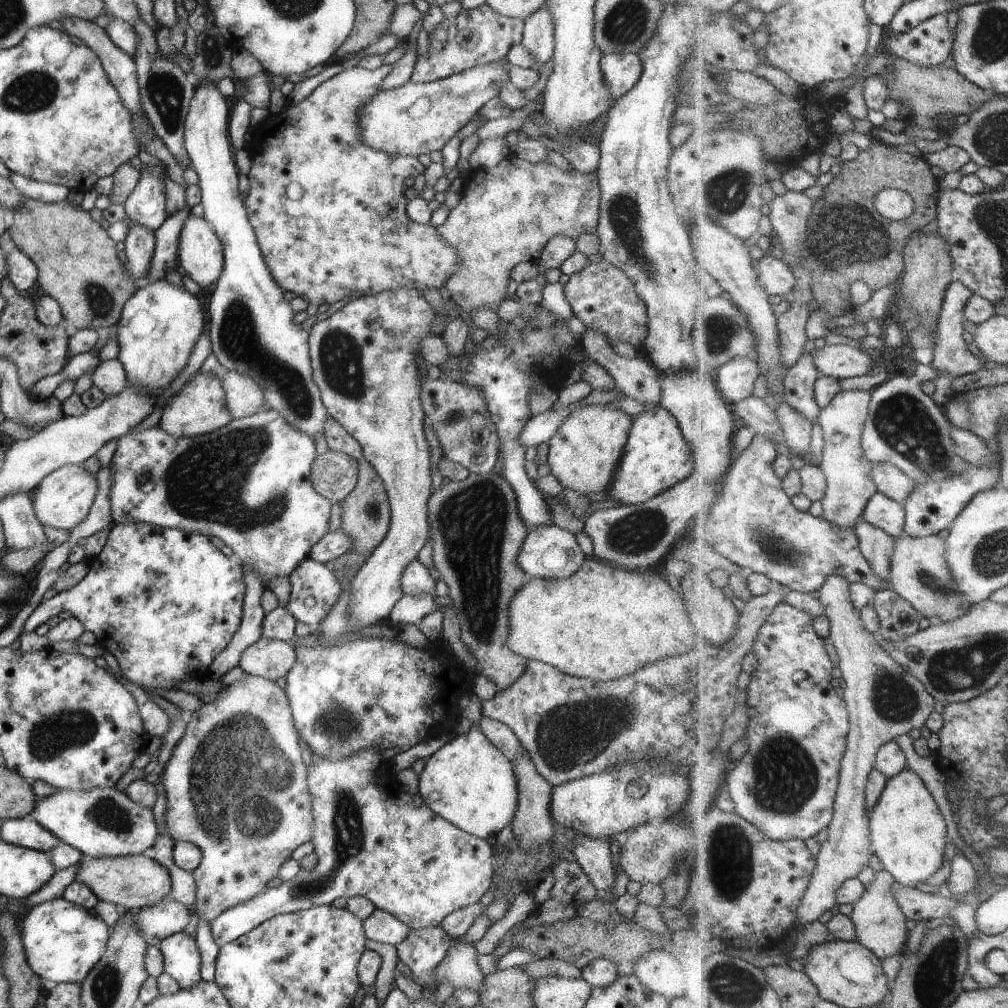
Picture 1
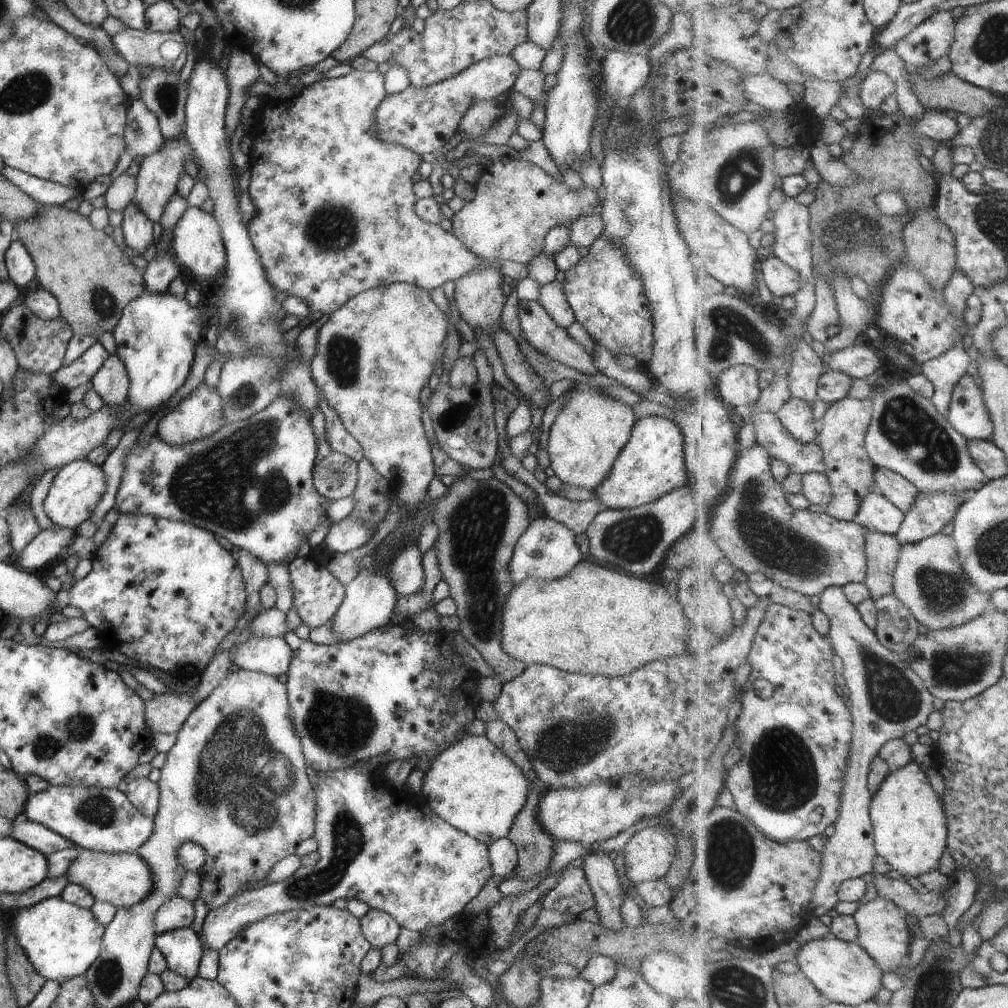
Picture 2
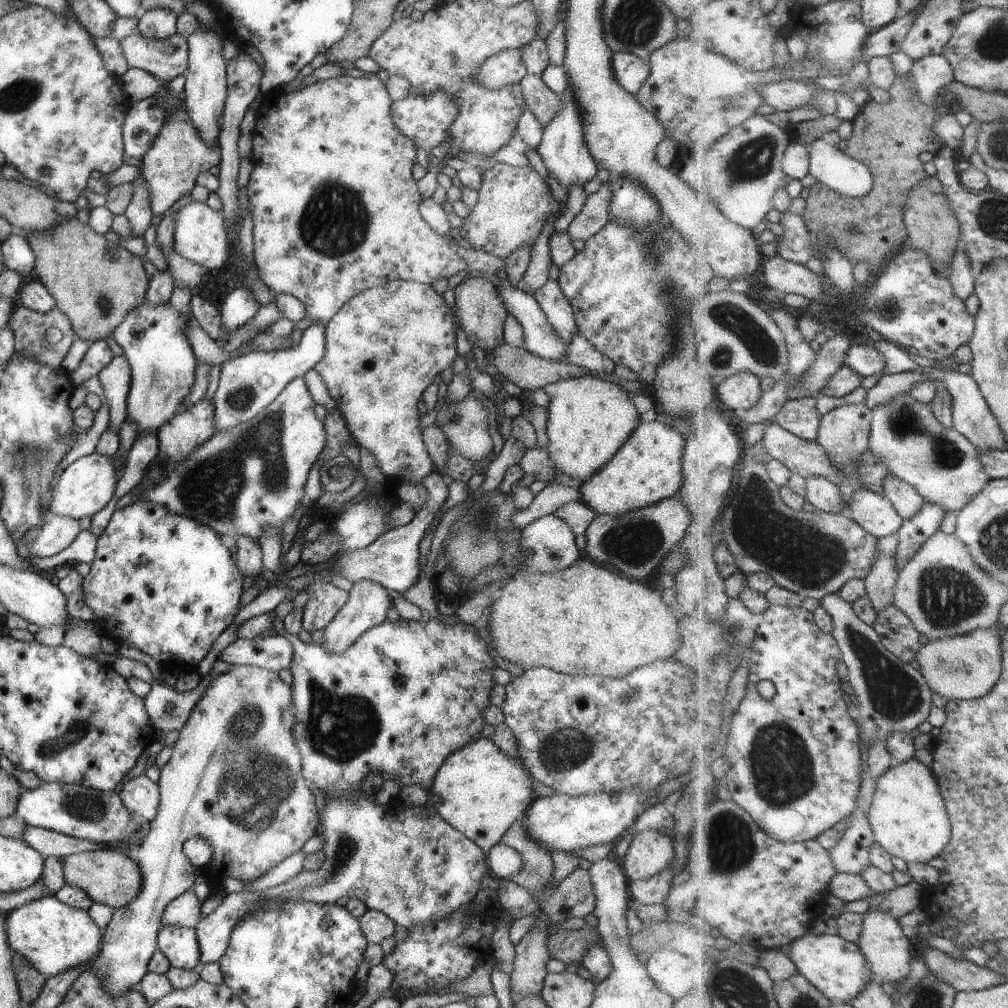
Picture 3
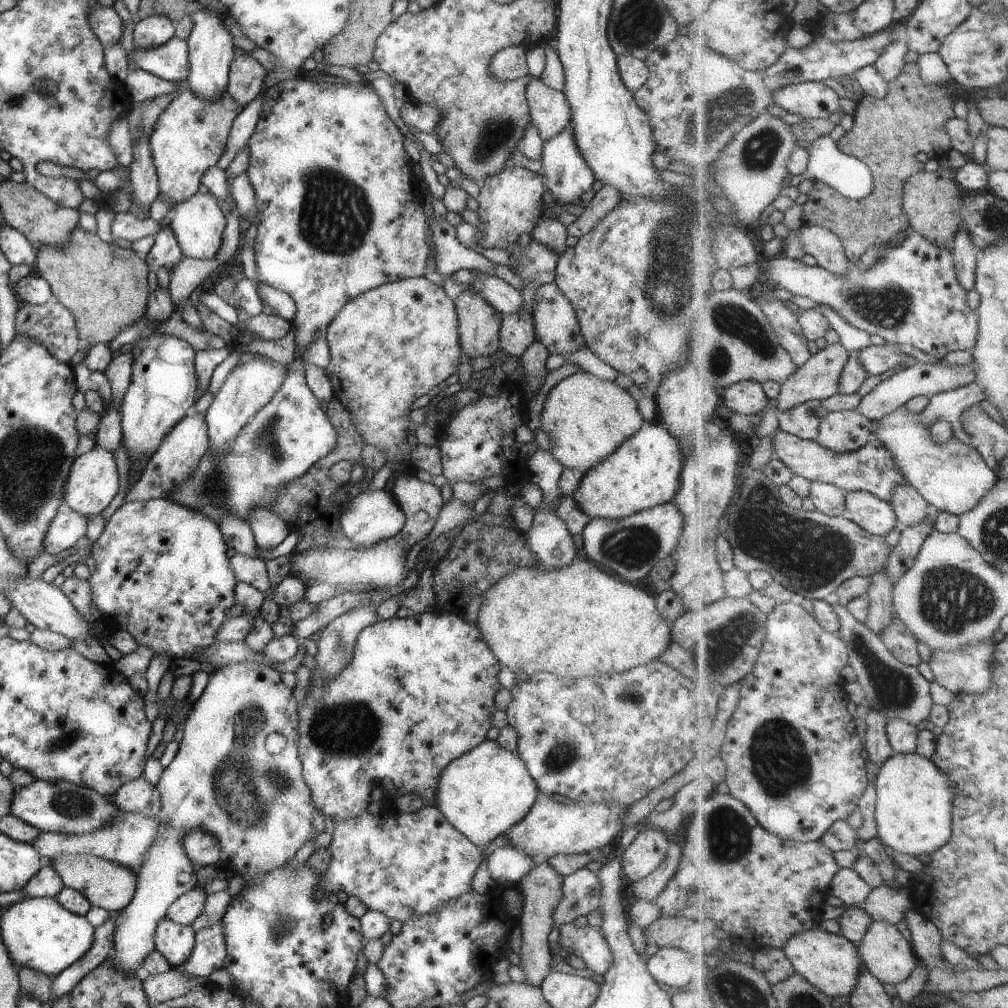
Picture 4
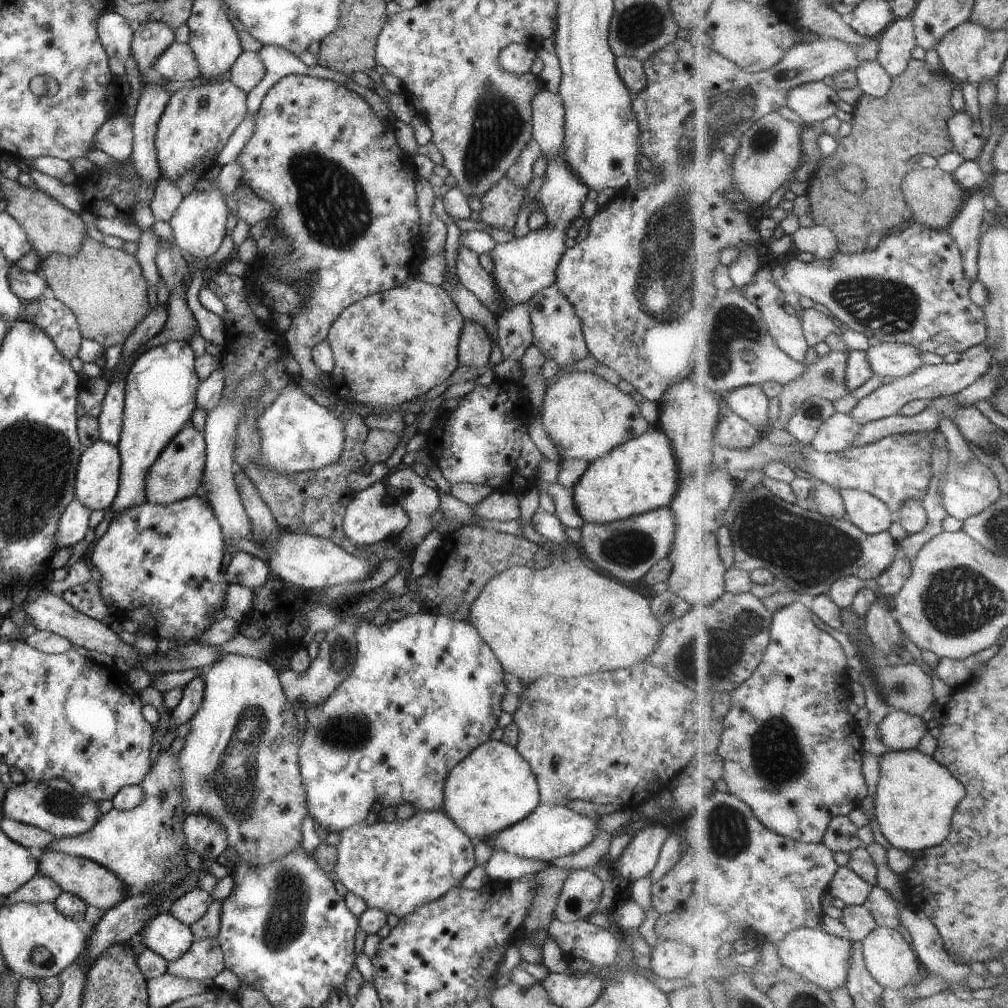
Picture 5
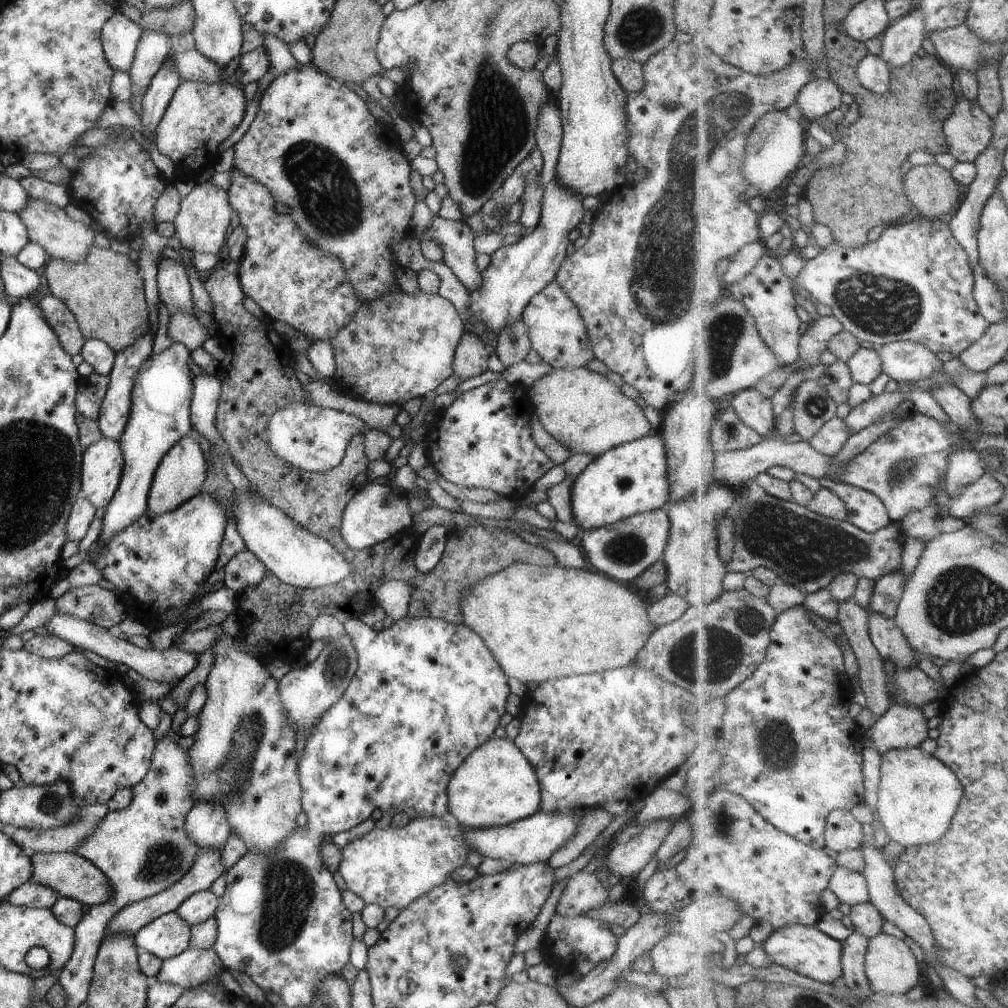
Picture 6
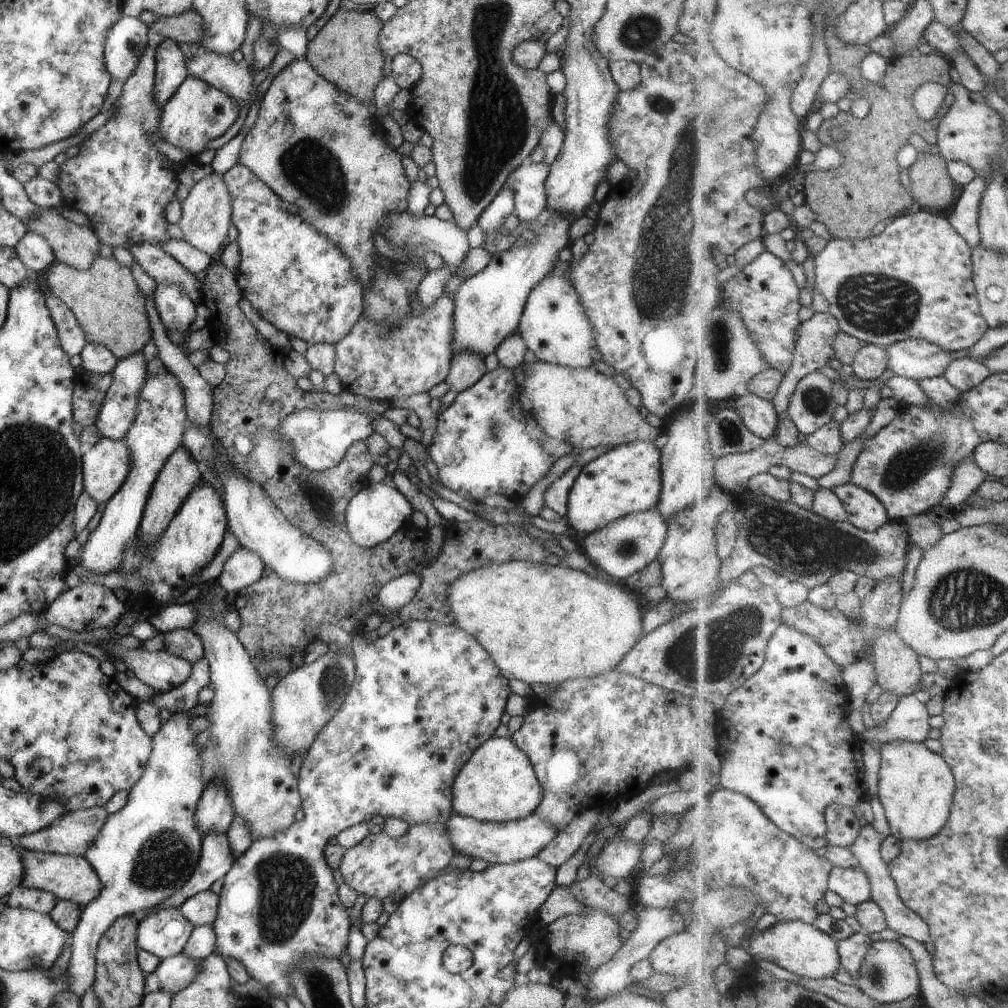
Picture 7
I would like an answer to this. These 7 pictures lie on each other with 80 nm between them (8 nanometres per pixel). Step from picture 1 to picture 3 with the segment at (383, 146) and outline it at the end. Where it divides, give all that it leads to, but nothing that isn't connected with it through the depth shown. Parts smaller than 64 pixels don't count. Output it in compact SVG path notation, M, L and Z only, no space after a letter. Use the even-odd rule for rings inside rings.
M503 49L489 55L474 75L476 86L498 89L519 82L527 74L518 49ZM441 91L434 92L429 96L416 95L410 92L401 100L391 101L389 116L403 136L429 152L429 149L444 141L446 130L455 118L457 111L458 109L452 99Z

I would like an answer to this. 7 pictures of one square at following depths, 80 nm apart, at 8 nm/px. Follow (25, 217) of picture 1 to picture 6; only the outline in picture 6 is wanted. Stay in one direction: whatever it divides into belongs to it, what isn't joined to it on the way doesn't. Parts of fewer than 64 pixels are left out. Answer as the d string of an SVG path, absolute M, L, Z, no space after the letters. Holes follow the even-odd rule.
M91 245L85 258L78 263L49 257L40 273L47 282L50 294L73 313L85 340L99 339L114 353L118 353L148 330L149 310L144 286L138 267L127 255Z

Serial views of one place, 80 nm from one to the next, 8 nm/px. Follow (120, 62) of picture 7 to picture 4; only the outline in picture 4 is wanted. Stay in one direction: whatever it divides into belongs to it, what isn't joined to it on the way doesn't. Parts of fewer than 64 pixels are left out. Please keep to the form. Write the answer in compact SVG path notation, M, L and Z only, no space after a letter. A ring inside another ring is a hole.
M97 5L93 9L88 9L87 20L91 30L104 47L109 44L119 44L121 20L113 7Z

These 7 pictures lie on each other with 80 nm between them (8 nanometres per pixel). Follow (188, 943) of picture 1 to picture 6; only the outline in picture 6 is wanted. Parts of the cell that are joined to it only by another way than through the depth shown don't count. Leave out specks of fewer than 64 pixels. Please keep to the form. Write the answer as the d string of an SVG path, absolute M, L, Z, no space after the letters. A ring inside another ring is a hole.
M175 911L162 914L144 924L133 935L136 948L166 959L188 947L190 924Z

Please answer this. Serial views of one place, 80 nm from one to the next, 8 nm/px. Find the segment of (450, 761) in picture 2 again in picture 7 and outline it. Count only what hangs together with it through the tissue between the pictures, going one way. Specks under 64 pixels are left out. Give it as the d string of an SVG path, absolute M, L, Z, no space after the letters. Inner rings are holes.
M490 736L459 769L451 785L453 813L478 821L507 822L523 818L540 803L542 788L527 755L511 738Z

